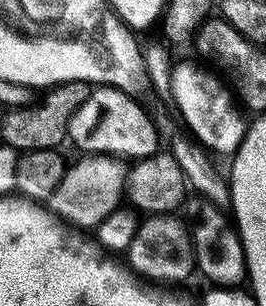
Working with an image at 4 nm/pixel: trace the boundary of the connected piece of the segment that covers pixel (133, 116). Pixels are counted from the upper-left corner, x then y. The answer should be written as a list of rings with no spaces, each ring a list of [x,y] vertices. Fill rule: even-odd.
[[[95,87],[70,119],[69,143],[74,143],[82,154],[125,158],[130,162],[153,156],[160,148],[160,131],[151,113],[146,113],[134,98],[118,88]]]

